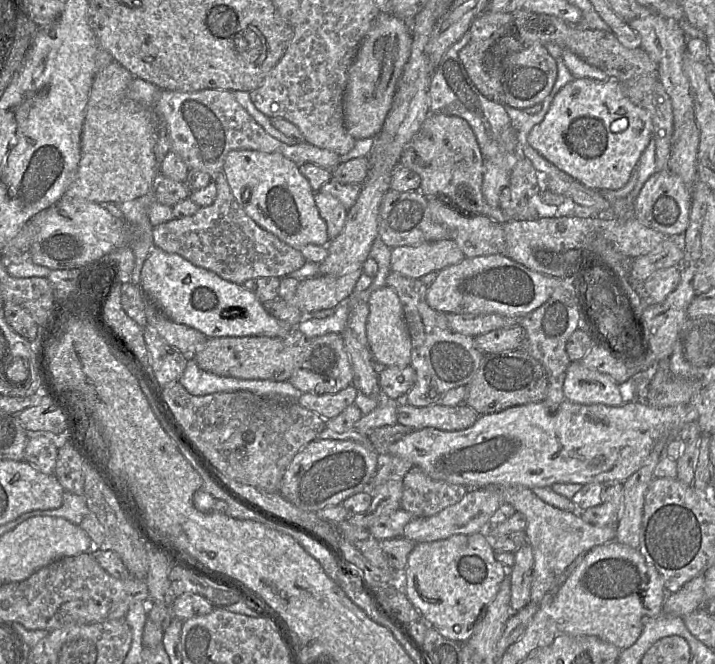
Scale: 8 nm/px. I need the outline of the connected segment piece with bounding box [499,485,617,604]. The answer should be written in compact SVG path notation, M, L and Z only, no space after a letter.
M520 485L499 487L500 495L505 504L509 504L516 511L522 513L527 520L525 533L528 543L534 554L534 568L532 573L530 603L540 604L544 596L557 589L562 582L572 573L580 560L594 547L614 541L617 526L595 526L585 522L578 513L560 510L540 500L531 489Z

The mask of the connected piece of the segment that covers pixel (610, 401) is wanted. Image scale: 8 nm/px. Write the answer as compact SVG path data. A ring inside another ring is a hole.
M581 361L570 362L563 384L566 400L582 404L604 404L618 407L624 401L617 384L610 376L584 366Z

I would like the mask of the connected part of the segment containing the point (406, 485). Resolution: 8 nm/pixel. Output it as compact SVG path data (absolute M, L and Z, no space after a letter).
M413 466L402 479L401 509L413 517L433 516L458 503L469 489L434 480L422 469Z

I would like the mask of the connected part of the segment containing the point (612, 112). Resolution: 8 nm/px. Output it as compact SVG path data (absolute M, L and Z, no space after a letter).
M575 78L556 94L543 121L530 131L528 142L585 187L618 190L629 181L652 138L650 113L630 101L622 82Z

